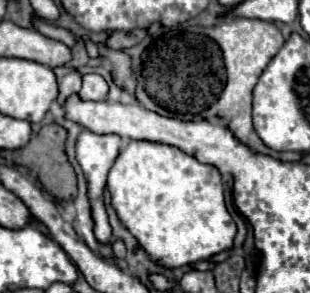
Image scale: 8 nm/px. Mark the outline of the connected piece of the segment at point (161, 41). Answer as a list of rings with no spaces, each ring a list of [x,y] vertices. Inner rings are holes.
[[[234,17],[214,27],[182,25],[164,29],[160,35],[148,37],[126,51],[132,57],[134,75],[138,79],[136,97],[146,109],[182,121],[200,121],[200,117],[210,119],[220,115],[244,145],[258,153],[284,159],[260,141],[252,125],[254,85],[258,83],[264,65],[268,65],[268,61],[278,53],[280,45],[284,45],[284,37],[274,23]],[[196,81],[198,87],[194,87]]]

